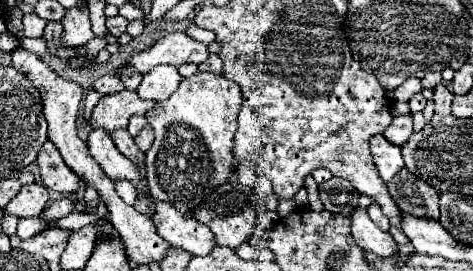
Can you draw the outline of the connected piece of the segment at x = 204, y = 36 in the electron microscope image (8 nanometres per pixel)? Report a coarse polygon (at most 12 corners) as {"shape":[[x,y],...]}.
{"shape":[[195,26],[187,28],[187,34],[207,44],[215,40],[211,30]]}

